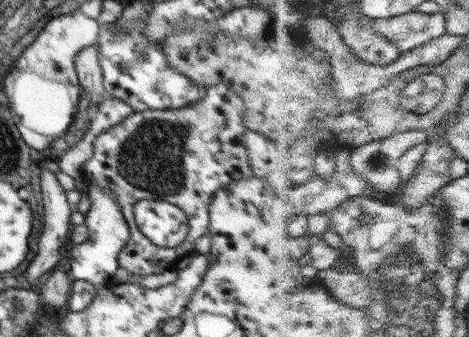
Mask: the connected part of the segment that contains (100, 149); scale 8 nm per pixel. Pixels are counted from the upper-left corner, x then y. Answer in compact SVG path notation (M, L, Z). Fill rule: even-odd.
M219 84L207 87L200 109L170 109L170 111L146 110L134 112L118 125L94 137L93 154L85 165L85 179L88 187L96 184L108 188L117 199L122 215L126 218L130 237L119 253L119 265L136 276L154 275L172 269L184 256L196 251L196 240L209 233L209 207L212 196L232 181L250 177L251 165L247 151L240 141L244 141L244 102L240 100L232 86ZM142 199L166 201L176 205L188 218L189 232L178 247L158 247L141 231L135 222L132 209Z

